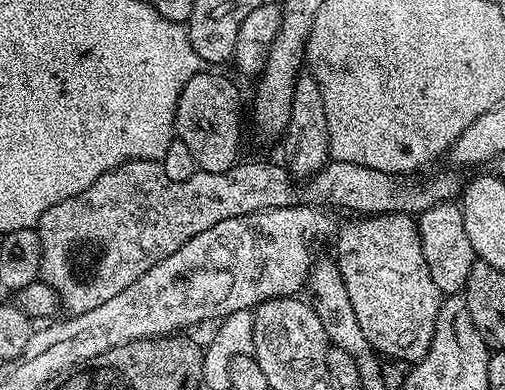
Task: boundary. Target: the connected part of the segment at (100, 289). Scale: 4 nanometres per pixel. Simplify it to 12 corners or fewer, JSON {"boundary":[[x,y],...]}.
{"boundary":[[330,159],[284,163],[171,182],[127,160],[37,224],[69,316],[103,306],[195,234],[302,205],[420,214],[456,201]]}

